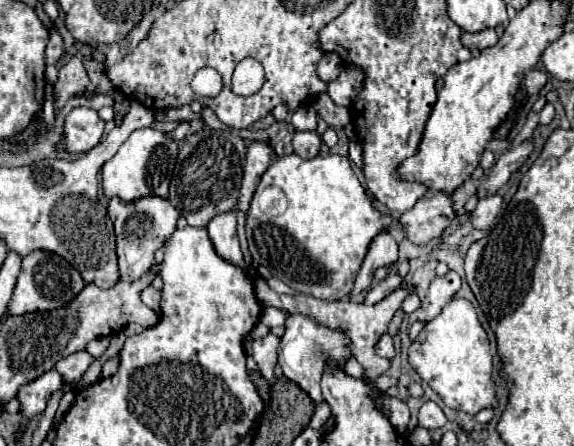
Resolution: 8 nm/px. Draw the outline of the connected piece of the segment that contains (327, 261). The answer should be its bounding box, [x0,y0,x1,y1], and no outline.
[245,153,391,301]

